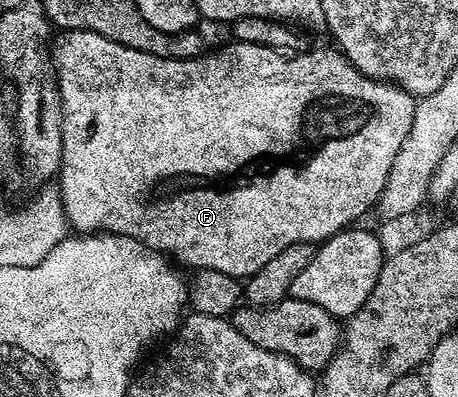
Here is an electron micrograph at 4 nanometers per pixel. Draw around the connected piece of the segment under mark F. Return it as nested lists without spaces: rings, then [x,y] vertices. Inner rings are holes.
[[[71,30],[71,31],[68,31],[68,32],[65,32],[65,33],[62,33],[62,34],[61,34],[61,35],[60,35],[60,36],[61,36],[61,37],[62,37],[62,38],[61,38],[61,39],[59,39],[59,40],[58,40],[58,42],[57,42],[57,47],[55,47],[55,48],[54,48],[54,50],[51,50],[51,63],[52,63],[52,68],[53,68],[53,70],[54,70],[54,71],[55,71],[55,81],[56,81],[56,83],[57,83],[57,88],[58,88],[58,92],[59,92],[59,94],[60,94],[60,95],[61,95],[61,118],[62,118],[62,158],[61,158],[61,166],[60,166],[60,171],[59,171],[59,189],[60,189],[60,192],[61,192],[61,199],[62,199],[62,200],[63,200],[63,208],[64,208],[64,209],[65,209],[65,216],[66,216],[66,219],[67,219],[67,222],[68,222],[68,225],[69,225],[69,226],[70,226],[70,227],[72,227],[72,229],[73,229],[73,226],[74,226],[74,228],[75,228],[75,229],[77,229],[77,230],[74,230],[74,231],[77,231],[77,232],[80,232],[80,233],[81,233],[81,234],[96,234],[96,233],[98,233],[98,232],[104,232],[104,233],[106,233],[106,234],[122,234],[122,235],[123,235],[123,236],[127,236],[127,237],[128,237],[128,238],[133,238],[133,239],[134,239],[134,241],[136,241],[136,242],[141,242],[141,243],[143,243],[143,245],[145,245],[145,246],[147,246],[147,247],[149,247],[149,249],[150,249],[150,250],[152,250],[152,251],[154,251],[154,252],[160,252],[160,253],[161,253],[161,254],[162,254],[162,255],[165,255],[165,256],[168,256],[168,257],[169,257],[169,258],[170,258],[170,259],[172,259],[172,261],[173,261],[173,262],[174,262],[174,263],[177,263],[177,262],[182,262],[182,264],[183,264],[183,265],[185,265],[185,266],[193,266],[193,267],[192,267],[192,269],[193,269],[193,270],[194,270],[194,271],[199,271],[199,270],[214,270],[214,271],[215,271],[215,272],[227,272],[227,276],[231,276],[231,277],[232,277],[232,278],[236,278],[236,279],[238,279],[238,280],[248,280],[248,279],[249,279],[249,278],[250,278],[250,276],[251,276],[251,275],[253,275],[253,274],[254,274],[254,273],[255,273],[255,272],[259,272],[259,268],[263,268],[263,264],[267,264],[267,260],[271,260],[271,259],[273,259],[273,258],[274,258],[274,256],[279,256],[279,252],[283,252],[283,248],[291,248],[291,244],[299,244],[299,243],[300,243],[300,242],[312,242],[312,243],[314,243],[314,244],[320,244],[320,243],[322,243],[322,242],[324,242],[324,241],[325,241],[325,239],[327,239],[327,238],[329,238],[329,237],[331,237],[331,236],[332,236],[332,235],[333,235],[333,234],[338,234],[338,232],[339,232],[339,231],[340,231],[340,230],[343,230],[343,229],[346,229],[346,228],[349,228],[349,227],[352,227],[352,226],[353,226],[353,225],[354,225],[354,223],[356,223],[356,222],[353,222],[353,221],[355,221],[355,220],[356,220],[356,218],[361,218],[361,217],[363,217],[363,216],[364,216],[364,214],[365,214],[365,213],[367,213],[367,212],[368,212],[368,210],[369,210],[369,209],[371,209],[371,208],[372,208],[372,206],[373,206],[373,209],[374,209],[374,207],[376,207],[376,206],[377,206],[377,205],[378,205],[378,202],[379,202],[379,199],[380,199],[380,196],[381,196],[381,193],[382,193],[382,192],[383,192],[383,188],[384,188],[384,187],[385,187],[385,185],[386,185],[386,184],[387,184],[387,176],[388,176],[388,175],[389,175],[389,173],[390,173],[390,172],[391,172],[391,164],[395,164],[395,156],[399,156],[399,148],[403,148],[403,140],[407,140],[407,132],[411,132],[411,120],[412,120],[412,119],[413,119],[413,117],[414,117],[414,116],[415,116],[415,108],[416,108],[416,107],[417,107],[417,102],[416,102],[416,101],[415,101],[415,98],[414,98],[414,97],[413,97],[413,96],[412,96],[412,95],[411,95],[411,94],[409,94],[409,93],[408,93],[408,92],[407,92],[407,91],[405,91],[405,90],[402,90],[402,89],[401,89],[401,88],[400,88],[400,87],[399,87],[399,86],[398,86],[398,85],[396,85],[396,84],[394,84],[394,83],[391,83],[391,82],[389,82],[389,81],[378,81],[378,80],[377,80],[377,79],[375,79],[375,78],[369,78],[369,77],[368,77],[368,76],[366,76],[366,75],[363,75],[363,74],[361,74],[361,73],[360,73],[360,71],[358,71],[358,70],[357,70],[357,69],[356,69],[356,67],[354,67],[354,66],[353,66],[353,65],[352,65],[352,63],[350,63],[350,62],[349,62],[349,61],[348,61],[348,59],[346,59],[346,58],[345,58],[345,56],[344,56],[344,55],[343,55],[343,54],[342,54],[342,52],[341,52],[341,50],[339,50],[339,49],[337,49],[337,48],[332,48],[332,50],[309,50],[309,51],[307,51],[307,52],[306,52],[306,54],[301,54],[301,53],[302,53],[302,52],[297,52],[297,53],[294,53],[294,54],[293,54],[293,55],[292,55],[292,56],[286,56],[286,55],[285,55],[285,54],[284,54],[284,53],[282,53],[282,51],[280,51],[280,50],[272,50],[272,49],[271,49],[271,48],[267,48],[267,47],[266,47],[266,46],[260,46],[260,45],[259,45],[259,44],[247,44],[247,43],[246,43],[246,42],[239,42],[239,41],[236,41],[236,40],[233,40],[233,41],[230,41],[230,43],[231,43],[231,44],[230,44],[230,46],[225,46],[225,45],[222,45],[222,46],[221,46],[221,47],[220,47],[220,48],[217,48],[217,49],[221,49],[221,48],[222,48],[222,50],[217,50],[217,51],[215,51],[215,52],[214,52],[214,54],[209,54],[209,53],[206,53],[206,54],[205,54],[205,55],[204,55],[204,56],[202,56],[202,57],[199,57],[199,58],[164,58],[164,57],[163,57],[163,56],[155,56],[155,55],[154,55],[154,54],[152,54],[152,53],[151,53],[151,52],[139,52],[139,51],[138,51],[138,50],[136,50],[136,49],[135,49],[135,48],[127,48],[127,47],[126,47],[126,46],[124,46],[124,45],[123,45],[123,44],[119,44],[119,43],[118,43],[118,42],[116,42],[116,41],[115,41],[115,40],[107,40],[107,36],[99,36],[99,35],[98,35],[98,34],[96,34],[96,33],[95,33],[95,32],[91,32],[91,31],[90,31],[90,30]]]

